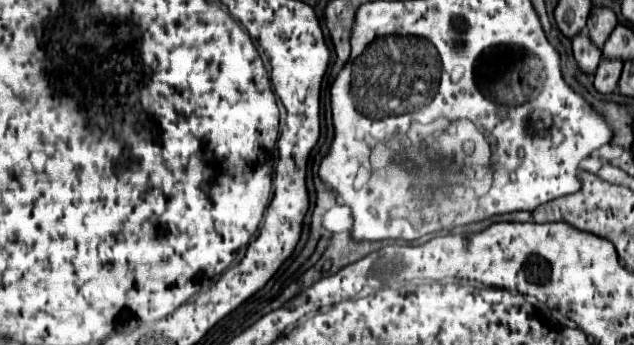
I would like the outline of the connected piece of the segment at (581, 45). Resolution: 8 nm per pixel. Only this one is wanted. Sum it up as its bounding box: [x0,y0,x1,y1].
[572,35,598,75]

